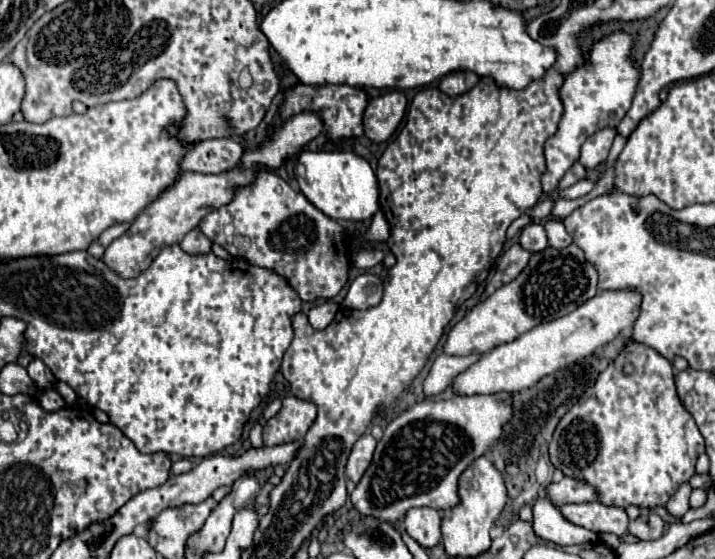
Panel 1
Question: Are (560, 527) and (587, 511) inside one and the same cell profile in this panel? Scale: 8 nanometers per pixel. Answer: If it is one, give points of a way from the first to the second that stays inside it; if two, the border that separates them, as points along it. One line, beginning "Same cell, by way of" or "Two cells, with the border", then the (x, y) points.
Two cells, with the border (559, 509), (562, 516), (568, 522), (572, 522), (576, 526), (582, 526), (582, 528), (587, 528), (601, 537)

